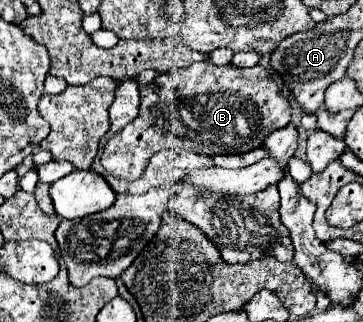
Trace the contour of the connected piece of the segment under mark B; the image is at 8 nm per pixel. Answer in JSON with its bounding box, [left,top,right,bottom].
[101,63,291,179]

